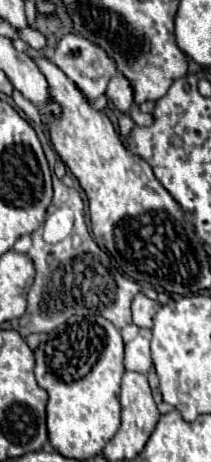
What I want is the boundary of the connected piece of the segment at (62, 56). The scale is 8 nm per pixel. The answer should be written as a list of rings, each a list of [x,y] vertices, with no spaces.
[[[73,33],[59,41],[53,61],[91,103],[105,93],[113,75],[117,75],[117,65],[105,49]]]

